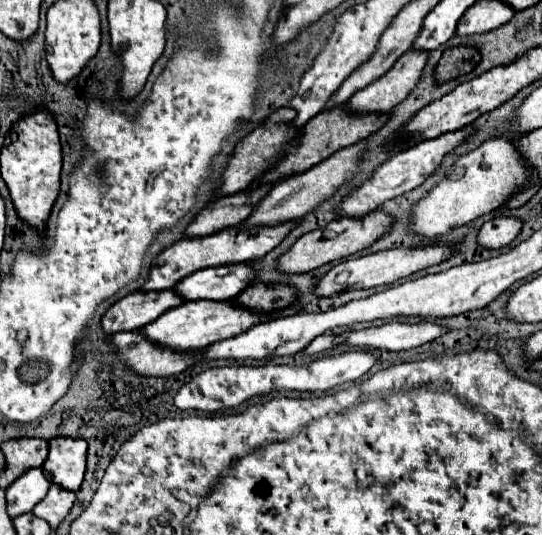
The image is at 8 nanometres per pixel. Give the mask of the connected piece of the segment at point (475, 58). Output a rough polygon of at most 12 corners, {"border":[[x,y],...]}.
{"border":[[467,47],[445,49],[435,81],[453,81],[475,69],[479,53]]}

